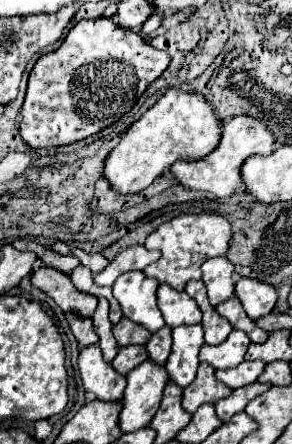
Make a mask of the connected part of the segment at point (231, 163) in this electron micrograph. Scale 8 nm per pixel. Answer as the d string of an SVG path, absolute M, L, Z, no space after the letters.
M234 116L230 122L224 122L224 132L222 132L220 146L214 152L210 152L210 156L204 156L196 162L178 160L172 166L172 172L184 188L204 190L204 192L212 192L218 198L224 198L224 196L230 196L230 194L234 194L236 190L242 188L244 182L242 182L240 168L242 168L244 160L248 156L254 156L254 154L272 154L274 152L274 142L276 142L274 134L268 130L268 126L260 118Z

